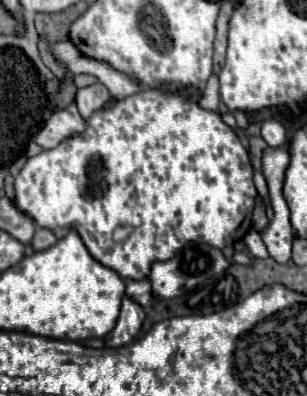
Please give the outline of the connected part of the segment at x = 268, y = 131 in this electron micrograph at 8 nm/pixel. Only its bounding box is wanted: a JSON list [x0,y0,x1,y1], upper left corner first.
[260,118,286,146]

